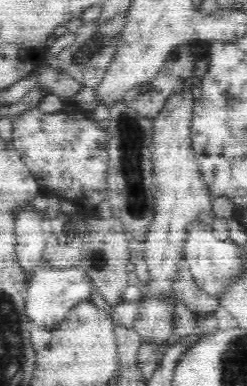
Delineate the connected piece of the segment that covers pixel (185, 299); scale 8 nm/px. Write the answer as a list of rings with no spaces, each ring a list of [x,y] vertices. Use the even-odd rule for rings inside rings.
[[[186,265],[179,270],[181,278],[175,284],[175,296],[180,304],[197,318],[207,318],[213,316],[219,310],[219,301],[203,294],[196,286],[193,279],[190,277]]]

